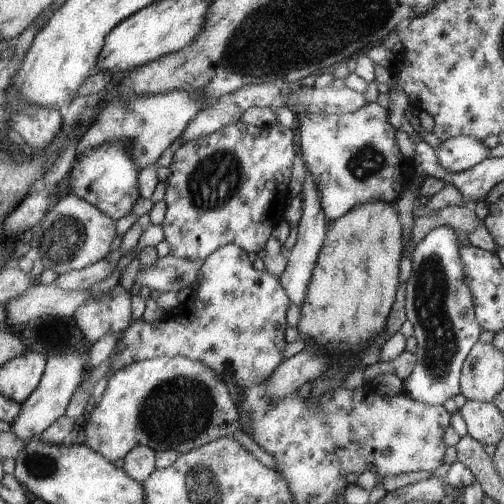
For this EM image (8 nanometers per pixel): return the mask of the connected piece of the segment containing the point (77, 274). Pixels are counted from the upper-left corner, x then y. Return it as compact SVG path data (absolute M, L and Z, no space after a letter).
M101 260L80 270L68 271L63 275L58 275L53 283L65 291L84 291L96 282L110 276L116 267L107 260Z

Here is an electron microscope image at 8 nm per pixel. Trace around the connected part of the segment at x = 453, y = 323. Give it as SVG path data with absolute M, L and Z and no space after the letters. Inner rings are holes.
M449 226L436 227L434 230L431 230L428 233L428 236L424 237L424 240L420 242L413 251L413 263L412 263L412 276L409 278L406 283L406 316L408 322L412 322L414 326L414 335L413 337L417 340L417 349L413 352L416 355L417 363L415 364L412 374L403 381L403 392L406 396L412 397L417 401L423 402L427 405L443 405L448 398L453 398L456 394L459 394L461 387L461 370L466 360L467 354L472 350L472 347L479 341L480 334L482 334L481 326L478 324L477 318L475 317L475 310L472 300L472 295L470 289L466 284L464 284L464 273L463 273L463 264L460 258L460 247L461 244L458 243L456 233L453 228Z

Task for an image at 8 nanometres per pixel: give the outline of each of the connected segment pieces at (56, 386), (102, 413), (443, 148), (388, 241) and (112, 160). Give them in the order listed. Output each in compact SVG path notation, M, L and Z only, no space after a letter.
M78 352L58 353L48 358L46 370L43 372L42 382L30 396L22 403L19 415L11 422L11 433L19 439L28 442L32 438L39 438L52 423L55 423L67 410L72 395L84 380L88 366L86 360Z
M181 356L160 357L136 361L122 371L116 371L109 378L103 396L87 416L84 432L87 433L86 444L114 463L142 445L156 452L175 450L182 454L216 439L236 438L236 432L240 432L240 414L228 388L208 365Z
M460 135L444 141L435 151L442 168L459 173L488 158L489 148L474 137Z
M369 201L357 205L346 215L330 222L328 232L320 248L314 265L309 287L300 306L300 318L297 326L299 338L316 348L331 346L334 354L350 350L360 358L363 351L384 330L386 318L394 306L394 296L398 292L398 262L402 258L402 220L392 210L393 204L382 201Z
M125 141L106 143L102 147L76 156L70 172L69 192L95 205L96 208L111 216L112 220L118 220L122 216L131 214L134 203L140 198L139 171L131 157L131 145Z

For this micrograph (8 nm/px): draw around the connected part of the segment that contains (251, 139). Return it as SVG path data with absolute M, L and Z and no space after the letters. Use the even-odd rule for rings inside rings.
M238 121L198 140L182 144L174 153L169 166L163 198L167 209L161 225L170 254L204 261L212 252L228 243L243 248L247 253L257 253L266 247L272 232L272 212L274 208L286 207L290 198L289 182L293 160L296 158L294 138L298 138L294 132L280 124L255 127Z

